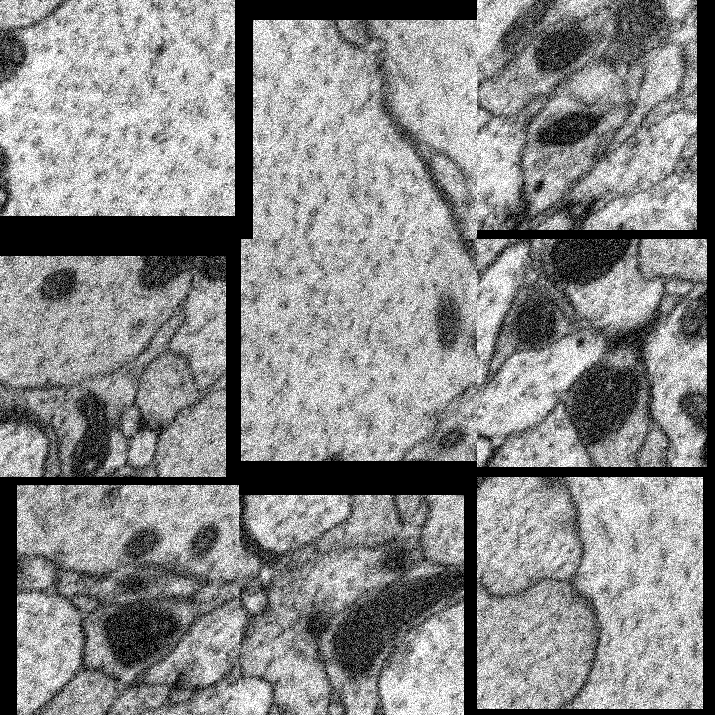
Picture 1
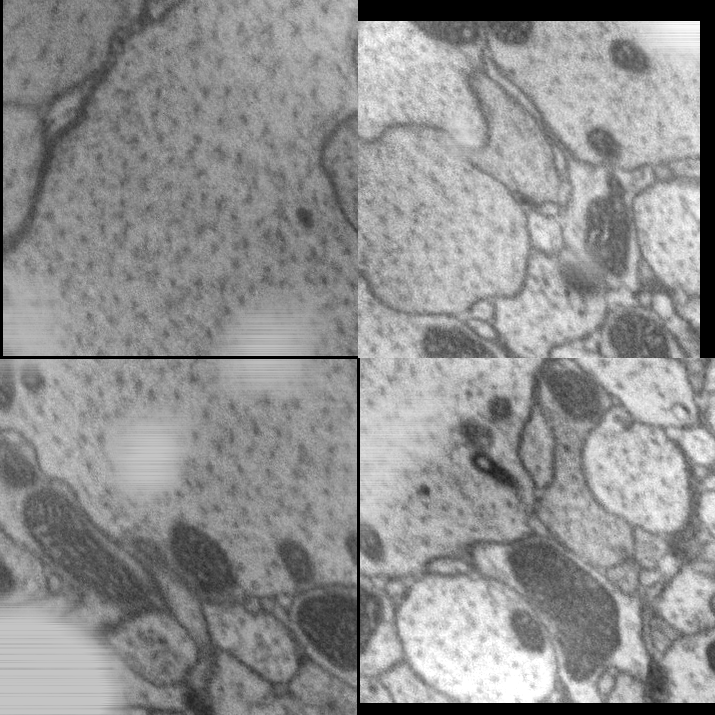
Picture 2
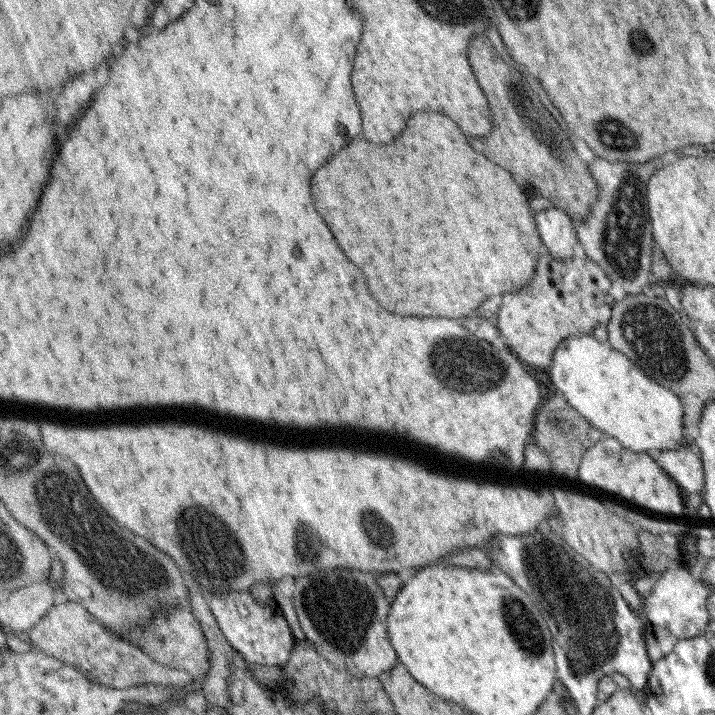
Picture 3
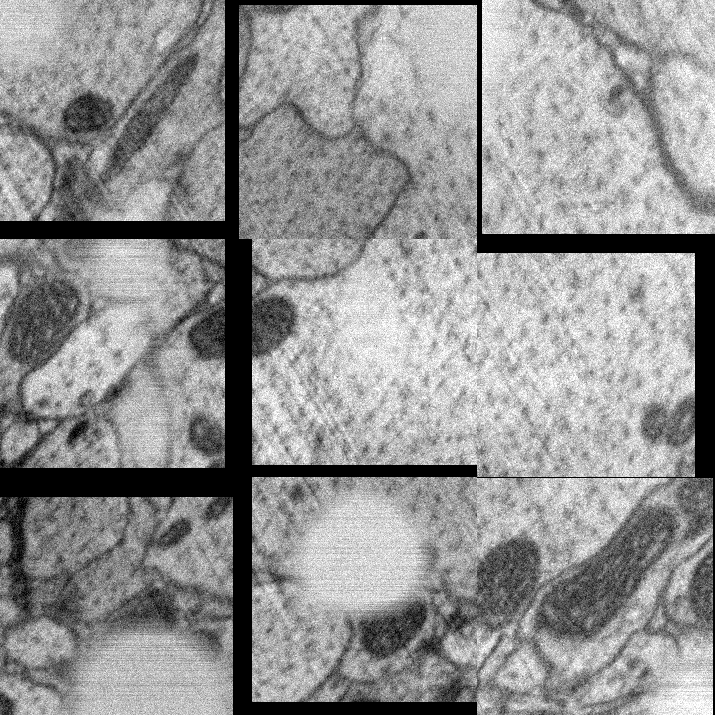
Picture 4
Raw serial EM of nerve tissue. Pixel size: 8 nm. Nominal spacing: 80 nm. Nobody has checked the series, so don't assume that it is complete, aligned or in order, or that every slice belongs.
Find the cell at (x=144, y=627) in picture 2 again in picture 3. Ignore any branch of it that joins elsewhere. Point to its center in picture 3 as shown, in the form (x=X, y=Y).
(x=178, y=640)

